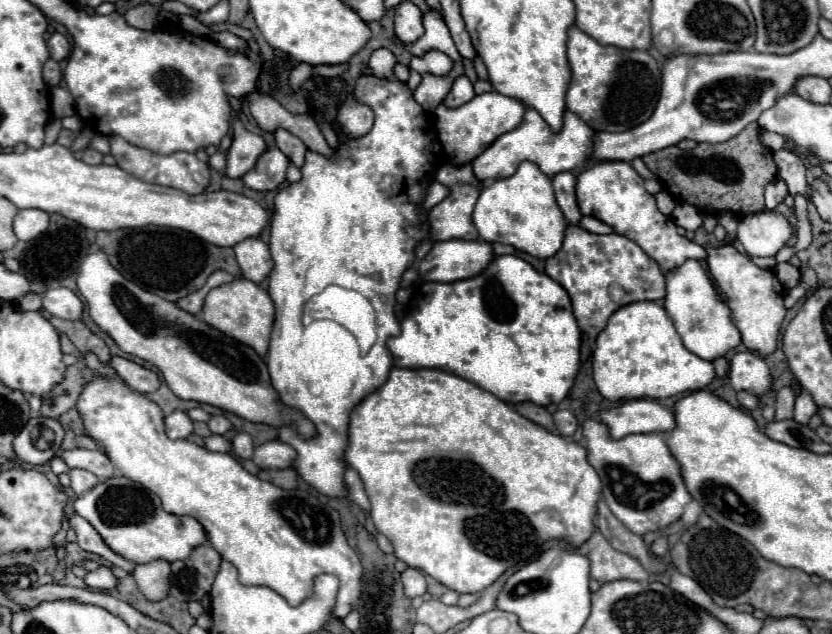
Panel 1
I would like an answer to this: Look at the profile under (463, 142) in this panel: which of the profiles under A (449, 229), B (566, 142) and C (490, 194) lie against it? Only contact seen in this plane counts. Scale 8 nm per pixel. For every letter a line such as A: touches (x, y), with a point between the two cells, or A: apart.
A: touches (457, 165)
B: touches (501, 135)
C: apart

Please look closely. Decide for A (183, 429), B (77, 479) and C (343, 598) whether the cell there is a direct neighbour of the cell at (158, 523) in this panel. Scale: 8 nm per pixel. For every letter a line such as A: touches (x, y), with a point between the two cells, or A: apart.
A: apart
B: touches (90, 490)
C: touches (164, 508)

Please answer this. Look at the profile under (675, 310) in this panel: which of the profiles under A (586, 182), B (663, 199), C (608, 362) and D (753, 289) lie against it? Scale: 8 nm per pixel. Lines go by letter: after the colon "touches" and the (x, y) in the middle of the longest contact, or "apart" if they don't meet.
A: touches (682, 263)
B: apart
C: touches (681, 337)
D: touches (733, 321)

